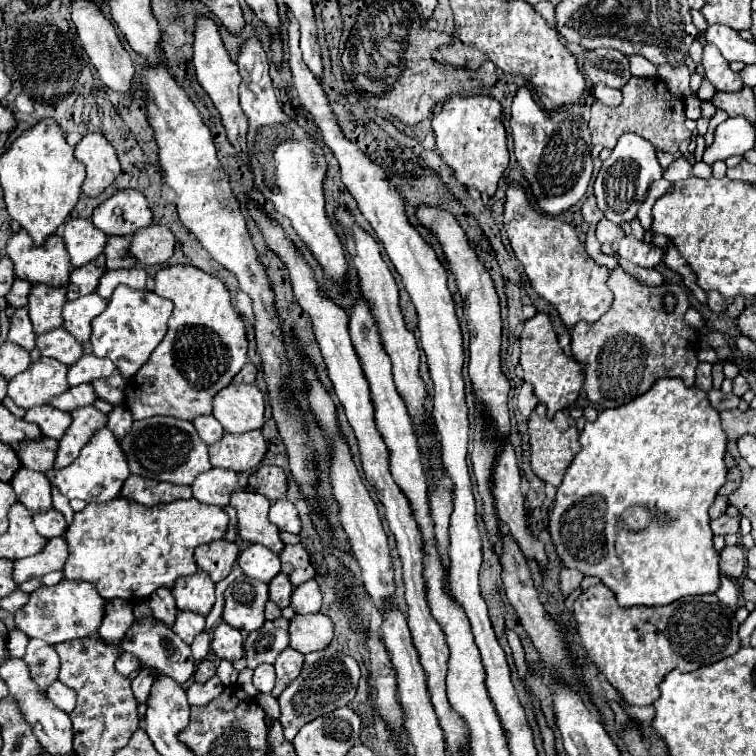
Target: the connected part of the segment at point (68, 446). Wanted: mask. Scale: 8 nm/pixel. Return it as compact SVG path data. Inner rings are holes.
M83 406L71 412L73 424L69 426L67 434L59 440L57 460L53 468L65 468L69 466L81 452L81 448L91 440L91 436L107 424L107 416L99 412L95 406Z

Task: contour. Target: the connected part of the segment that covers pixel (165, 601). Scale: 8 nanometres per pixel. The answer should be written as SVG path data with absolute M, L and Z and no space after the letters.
M159 588L155 594L151 594L149 606L151 606L153 618L157 622L165 622L165 626L173 626L173 622L177 618L177 608L175 608L175 600L173 600L171 590Z

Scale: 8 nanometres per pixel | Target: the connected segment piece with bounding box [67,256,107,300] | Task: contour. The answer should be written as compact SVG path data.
M103 256L91 260L89 264L81 266L81 268L75 268L71 272L71 282L67 286L67 298L69 300L75 300L79 296L85 296L85 294L91 294L95 292L101 276L107 272L105 264L103 264Z

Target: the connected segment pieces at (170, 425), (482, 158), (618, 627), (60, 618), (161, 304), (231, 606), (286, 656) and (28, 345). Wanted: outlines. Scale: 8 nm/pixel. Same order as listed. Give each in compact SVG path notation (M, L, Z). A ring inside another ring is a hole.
M153 416L153 418L145 418L145 420L135 420L133 430L121 440L121 448L127 456L131 474L139 474L139 476L151 478L151 480L161 480L161 482L171 482L171 484L193 484L193 480L201 472L207 472L213 468L209 462L207 444L199 438L193 424L187 420L171 418L171 416Z
M453 96L441 112L433 116L433 132L437 136L437 154L453 168L457 180L467 188L495 194L499 178L509 164L507 132L503 126L503 108L493 96Z
M599 582L575 600L573 616L589 658L631 706L653 704L659 698L659 684L671 670L697 670L739 650L739 622L715 594L655 608L619 608L615 594Z
M63 580L51 588L39 588L29 596L29 602L23 610L15 614L17 628L23 630L29 638L41 638L49 644L59 644L73 638L89 638L99 632L101 620L105 614L105 600L97 594L95 586L87 582Z
M119 286L109 306L103 314L93 320L93 334L91 334L91 350L95 356L105 358L109 356L123 378L133 378L137 370L149 360L151 352L159 346L159 342L167 334L167 320L173 312L173 302L165 300L147 290L131 290L129 286Z
M239 576L229 588L225 590L225 610L223 620L241 630L241 632L253 632L265 622L265 602L269 600L267 584Z
M287 648L279 654L277 662L275 662L275 672L277 672L277 682L275 688L271 692L273 698L279 698L279 694L289 686L289 682L293 682L295 676L299 676L299 670L303 668L303 654Z
M27 308L15 310L13 320L11 320L11 330L9 330L9 340L21 346L23 350L31 352L35 348L35 334L31 328L31 320L27 314Z

